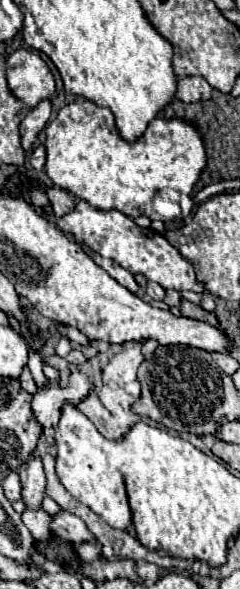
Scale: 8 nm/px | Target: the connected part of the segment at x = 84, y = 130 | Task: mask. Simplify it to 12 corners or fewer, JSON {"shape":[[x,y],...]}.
{"shape":[[66,104],[46,174],[100,210],[154,220],[152,198],[206,166],[198,128],[154,118],[126,142],[110,108]]}

